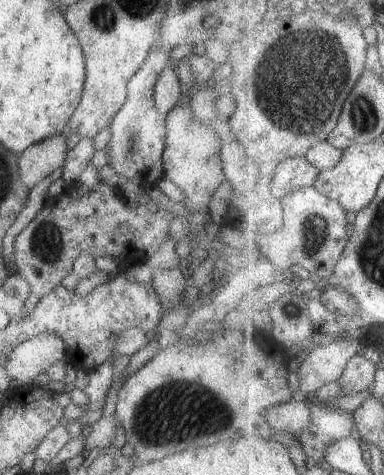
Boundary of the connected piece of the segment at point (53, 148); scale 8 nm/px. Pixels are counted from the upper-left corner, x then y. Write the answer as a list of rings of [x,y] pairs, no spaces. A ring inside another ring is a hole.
[[[63,132],[45,137],[20,154],[20,178],[29,190],[57,168],[63,167],[68,151],[67,135],[67,132]]]

